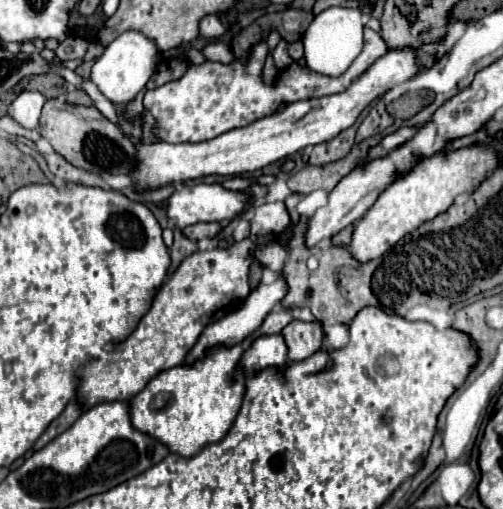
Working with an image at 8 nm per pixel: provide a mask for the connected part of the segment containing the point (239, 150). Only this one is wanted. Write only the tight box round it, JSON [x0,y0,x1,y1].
[132,21,466,189]

